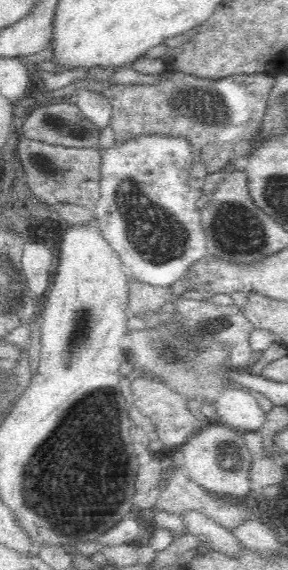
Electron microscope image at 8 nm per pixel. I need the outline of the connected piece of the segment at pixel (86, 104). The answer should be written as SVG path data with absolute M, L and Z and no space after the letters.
M78 90L74 96L74 104L80 108L82 116L102 134L102 128L112 124L112 106L102 100L102 94L90 90Z

